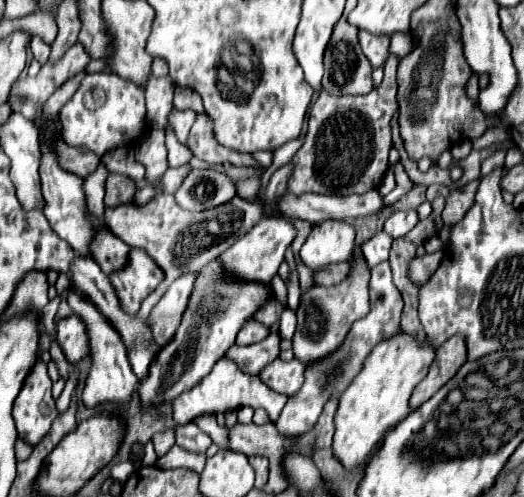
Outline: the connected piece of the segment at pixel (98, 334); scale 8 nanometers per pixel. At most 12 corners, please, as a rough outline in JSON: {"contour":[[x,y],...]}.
{"contour":[[79,291],[71,309],[91,339],[83,403],[125,403],[137,385],[119,333]]}

